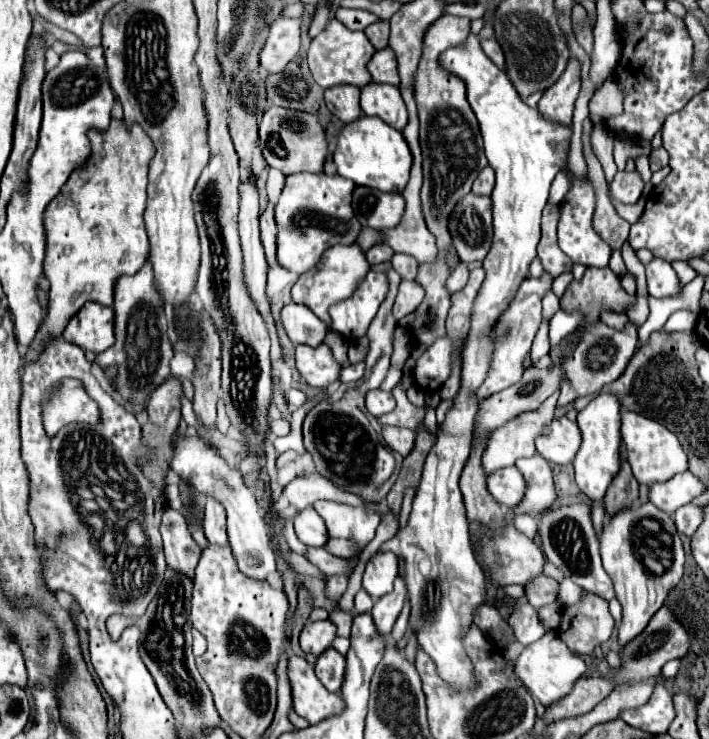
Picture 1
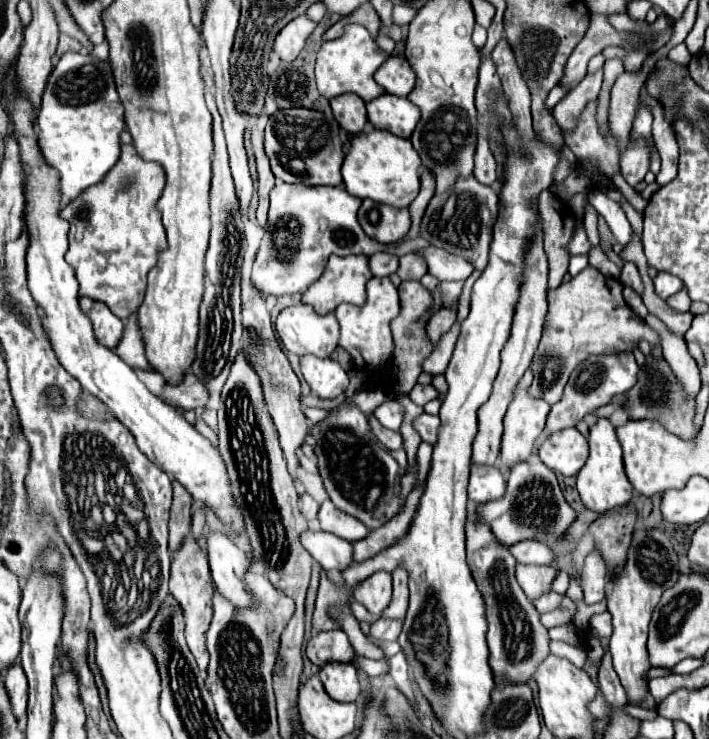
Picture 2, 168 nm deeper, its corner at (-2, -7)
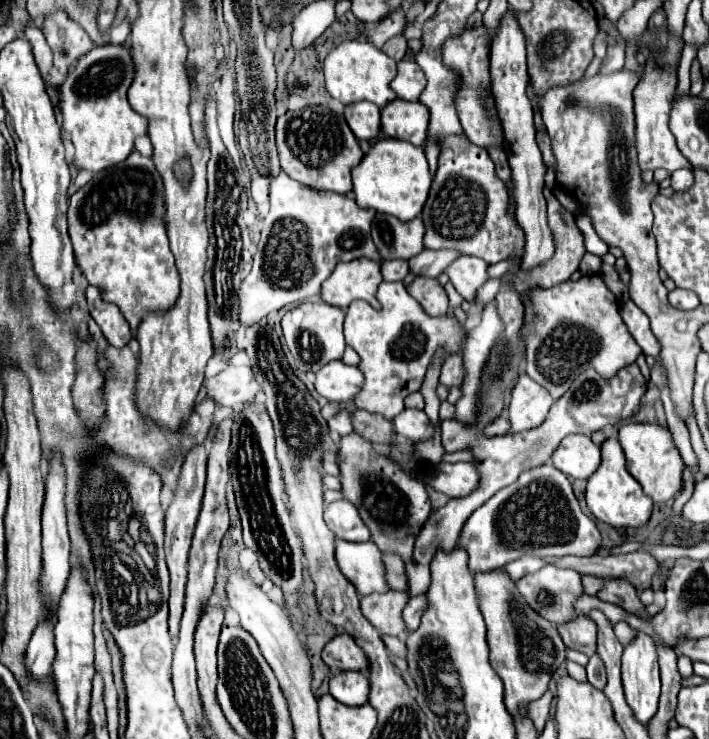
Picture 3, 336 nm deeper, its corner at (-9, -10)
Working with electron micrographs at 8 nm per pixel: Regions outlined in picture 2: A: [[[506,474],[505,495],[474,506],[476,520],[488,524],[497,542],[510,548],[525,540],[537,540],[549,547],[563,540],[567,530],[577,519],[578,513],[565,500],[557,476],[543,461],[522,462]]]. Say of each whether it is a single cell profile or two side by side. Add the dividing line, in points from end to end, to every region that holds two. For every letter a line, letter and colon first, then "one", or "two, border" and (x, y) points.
A: one

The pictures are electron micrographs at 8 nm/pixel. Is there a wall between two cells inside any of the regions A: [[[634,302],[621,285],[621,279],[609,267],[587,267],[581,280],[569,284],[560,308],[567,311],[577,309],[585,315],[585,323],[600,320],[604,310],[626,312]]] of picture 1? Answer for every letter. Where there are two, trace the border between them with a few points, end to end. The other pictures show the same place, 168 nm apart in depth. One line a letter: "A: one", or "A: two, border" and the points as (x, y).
A: one

